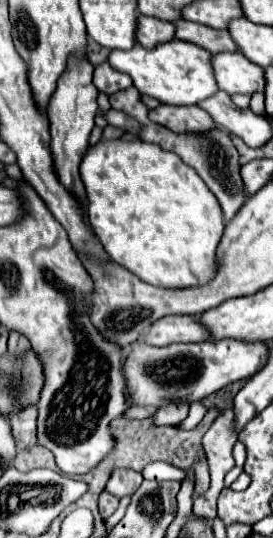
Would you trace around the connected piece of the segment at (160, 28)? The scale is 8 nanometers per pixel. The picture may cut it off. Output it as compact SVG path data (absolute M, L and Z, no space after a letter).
M139 16L139 26L137 26L137 42L143 48L155 48L157 44L171 42L175 38L175 26L171 22L163 20L153 20L147 16Z

